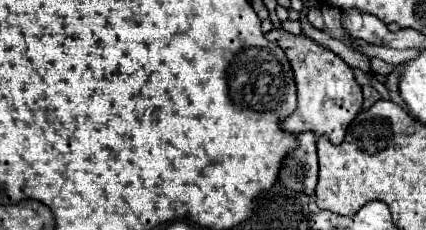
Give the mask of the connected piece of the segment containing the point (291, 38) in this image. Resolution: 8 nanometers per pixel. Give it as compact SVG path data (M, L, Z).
M272 29L266 33L266 39L278 43L294 69L294 79L298 87L298 107L296 111L284 119L282 129L288 133L306 133L312 131L318 137L328 135L332 143L340 145L344 141L348 125L354 121L354 117L362 109L362 87L356 83L352 67L348 67L336 53L330 49L314 43L306 35L292 35L288 31Z

